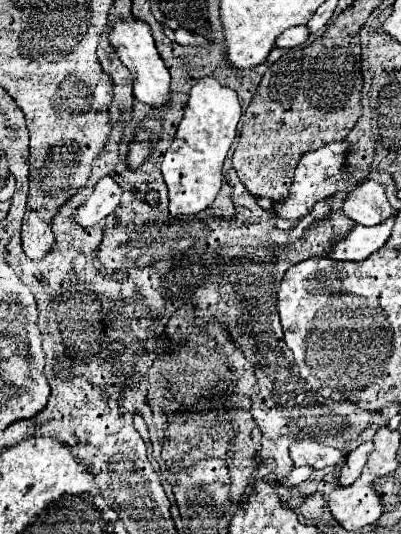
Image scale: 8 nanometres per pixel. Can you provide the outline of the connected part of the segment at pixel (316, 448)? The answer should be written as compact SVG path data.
M304 440L304 442L296 442L290 446L290 456L294 460L294 466L314 466L314 468L332 466L334 468L336 464L346 460L348 452Z

